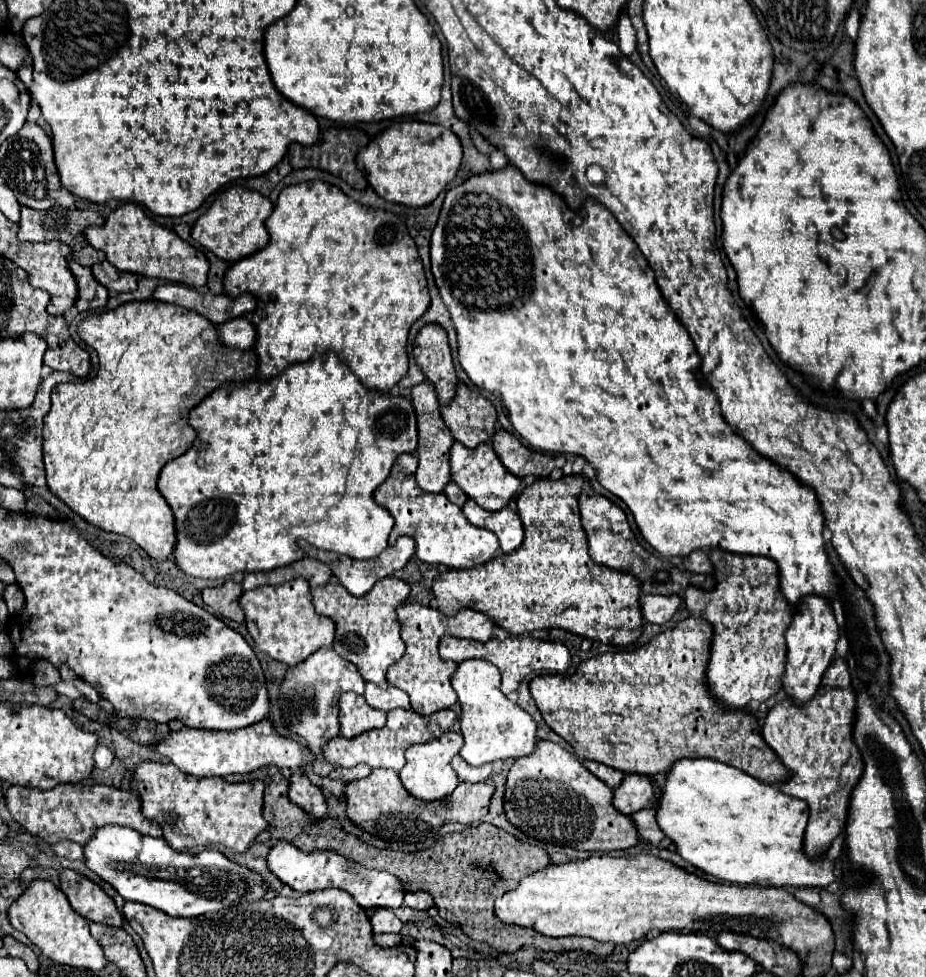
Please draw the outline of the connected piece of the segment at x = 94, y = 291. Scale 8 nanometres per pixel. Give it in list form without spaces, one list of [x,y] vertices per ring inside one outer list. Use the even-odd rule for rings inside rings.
[[[75,261],[69,263],[69,269],[71,273],[75,275],[75,281],[77,281],[77,301],[75,301],[75,307],[79,311],[91,311],[91,309],[99,309],[107,303],[107,289],[97,283],[93,279],[93,273],[89,267],[83,267]]]

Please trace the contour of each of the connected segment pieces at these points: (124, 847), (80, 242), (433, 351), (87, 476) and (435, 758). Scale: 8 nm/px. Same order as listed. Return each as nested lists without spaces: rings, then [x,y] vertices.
[[[103,825],[83,847],[85,865],[109,883],[125,901],[161,909],[173,917],[199,917],[247,901],[259,901],[267,891],[263,879],[229,861],[215,849],[197,855],[173,851],[165,839],[147,837],[125,825]]]
[[[21,207],[21,221],[17,237],[21,241],[53,241],[59,239],[71,249],[87,245],[83,231],[91,225],[103,225],[103,217],[91,209],[63,209],[51,207],[49,211],[37,211]]]
[[[437,323],[425,325],[413,341],[413,357],[423,375],[435,385],[439,403],[447,405],[455,395],[457,375],[445,329]]]
[[[149,301],[123,303],[117,309],[85,317],[77,325],[79,337],[97,351],[99,371],[93,379],[61,383],[53,389],[51,409],[43,425],[43,463],[47,485],[67,507],[87,523],[125,535],[145,549],[155,561],[167,561],[175,547],[173,513],[157,491],[161,467],[183,455],[195,441],[195,431],[187,423],[189,411],[211,391],[231,383],[233,373],[245,373],[243,361],[257,361],[253,349],[239,351],[219,343],[215,323],[179,305]]]
[[[447,731],[439,739],[409,747],[405,751],[407,763],[399,773],[401,783],[409,791],[409,795],[413,795],[415,799],[421,799],[421,801],[437,801],[437,799],[443,799],[449,793],[453,793],[453,789],[459,783],[459,777],[451,767],[451,759],[459,753],[461,745],[463,745],[463,737],[455,731]]]

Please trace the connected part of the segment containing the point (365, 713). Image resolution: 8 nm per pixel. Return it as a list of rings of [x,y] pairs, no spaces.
[[[343,693],[339,701],[339,721],[341,737],[353,739],[365,731],[385,725],[385,713],[367,705],[363,695]]]

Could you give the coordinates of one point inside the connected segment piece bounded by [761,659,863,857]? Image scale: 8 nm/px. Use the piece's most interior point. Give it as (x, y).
(814, 742)

